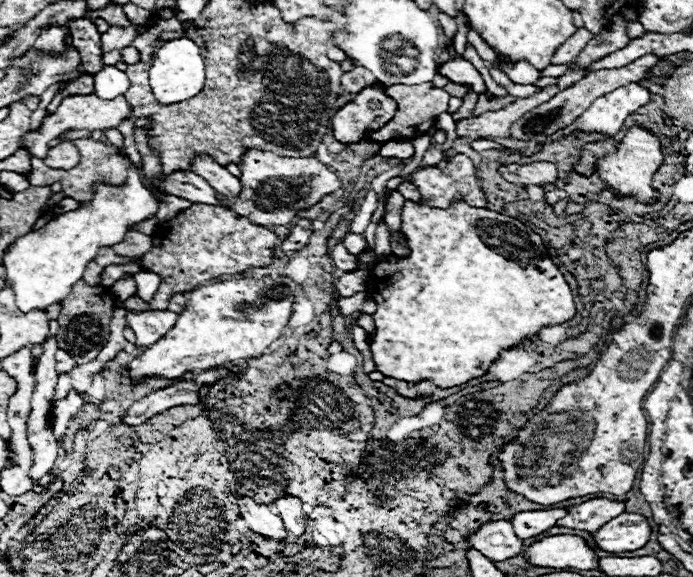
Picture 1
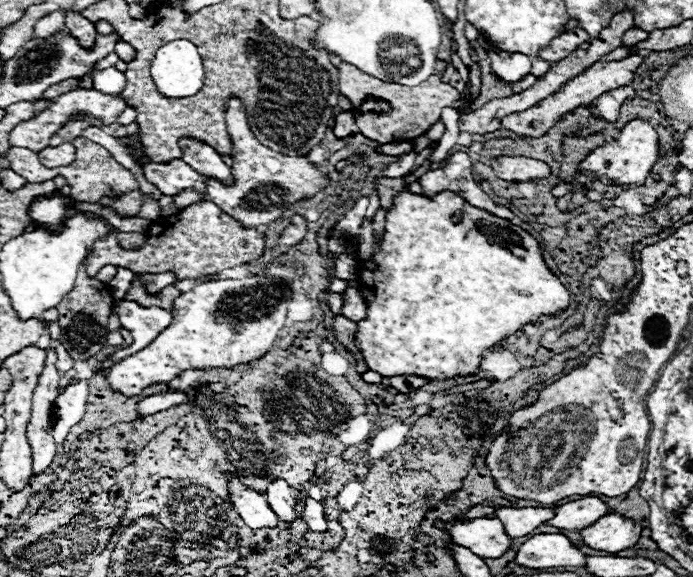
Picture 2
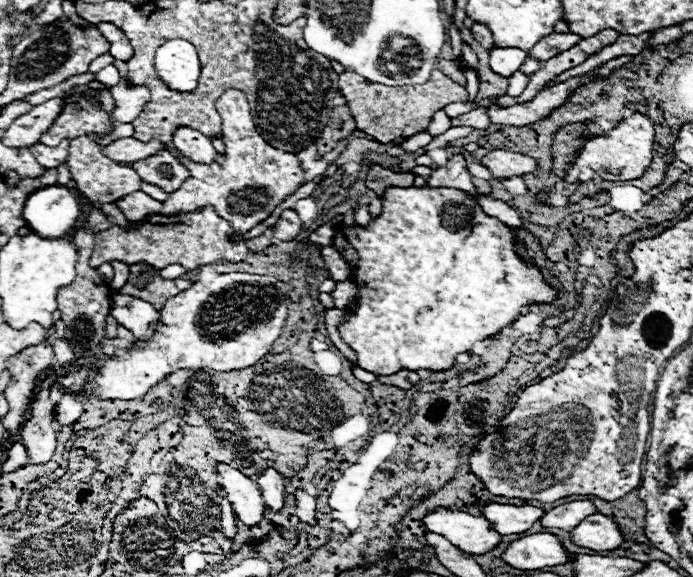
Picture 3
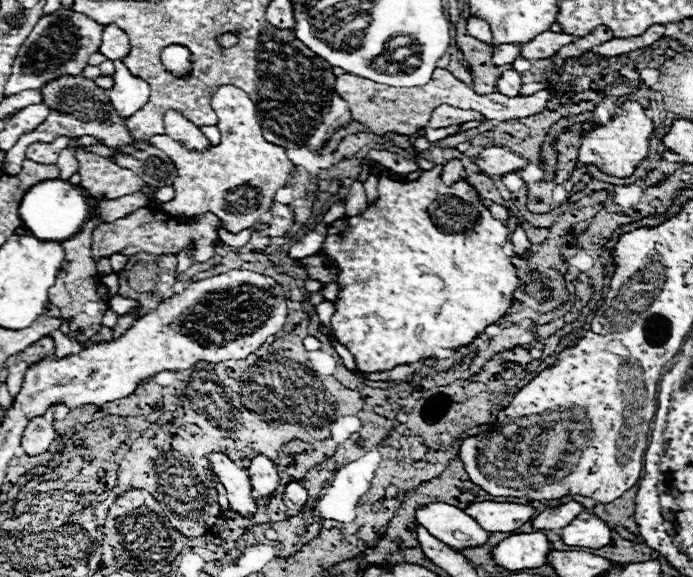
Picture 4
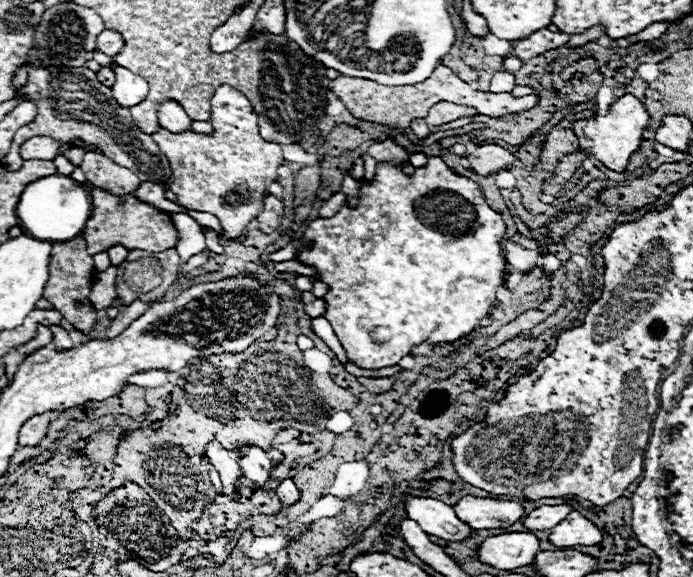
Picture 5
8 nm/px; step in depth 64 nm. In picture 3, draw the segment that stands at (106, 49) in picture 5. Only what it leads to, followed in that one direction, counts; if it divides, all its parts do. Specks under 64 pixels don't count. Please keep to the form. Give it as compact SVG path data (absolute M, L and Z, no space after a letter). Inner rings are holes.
M100 22L98 30L102 32L102 36L110 42L110 54L116 60L130 60L132 58L132 46L128 42L128 38L110 22Z

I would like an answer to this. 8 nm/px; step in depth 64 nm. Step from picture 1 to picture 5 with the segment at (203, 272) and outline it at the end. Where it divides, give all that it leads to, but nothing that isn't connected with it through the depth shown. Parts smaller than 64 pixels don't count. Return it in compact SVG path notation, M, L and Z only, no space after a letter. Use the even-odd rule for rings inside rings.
M98 188L90 190L92 194L92 214L82 230L82 238L88 242L88 252L94 256L98 252L108 250L110 246L122 244L128 250L148 250L148 252L164 252L168 248L176 248L178 232L170 220L170 214L154 208L152 204L140 202L134 194L124 196L124 206L120 206L118 196L110 196Z

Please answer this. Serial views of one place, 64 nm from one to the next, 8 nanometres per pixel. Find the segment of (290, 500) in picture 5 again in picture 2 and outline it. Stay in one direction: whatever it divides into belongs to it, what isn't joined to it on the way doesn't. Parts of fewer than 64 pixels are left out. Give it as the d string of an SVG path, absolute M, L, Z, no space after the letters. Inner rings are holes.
M312 498L306 500L306 508L304 508L304 520L308 522L308 526L312 528L314 532L326 532L328 530L327 516L333 512L333 509L327 509L322 500L316 501Z

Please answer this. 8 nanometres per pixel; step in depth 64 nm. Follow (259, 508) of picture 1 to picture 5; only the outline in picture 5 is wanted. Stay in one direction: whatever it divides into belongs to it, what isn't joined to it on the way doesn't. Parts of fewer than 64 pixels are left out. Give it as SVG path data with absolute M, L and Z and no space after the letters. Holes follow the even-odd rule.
M214 442L214 444L208 444L206 458L218 470L224 492L230 496L236 496L238 494L238 480L242 478L242 468L238 466L236 454L228 452L226 448L222 448L220 444Z

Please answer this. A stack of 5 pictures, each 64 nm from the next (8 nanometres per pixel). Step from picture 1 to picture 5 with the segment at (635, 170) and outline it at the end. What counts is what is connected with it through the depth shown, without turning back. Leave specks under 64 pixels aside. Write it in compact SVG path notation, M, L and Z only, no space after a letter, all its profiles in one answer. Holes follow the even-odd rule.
M626 94L614 102L614 106L610 108L610 112L606 116L594 116L590 120L576 120L574 132L578 136L580 150L584 154L594 156L596 160L600 160L606 168L610 168L614 172L624 172L630 162L630 156L636 150L640 150L642 132L648 130L648 124L650 124L650 116L648 116L644 104L636 96Z

